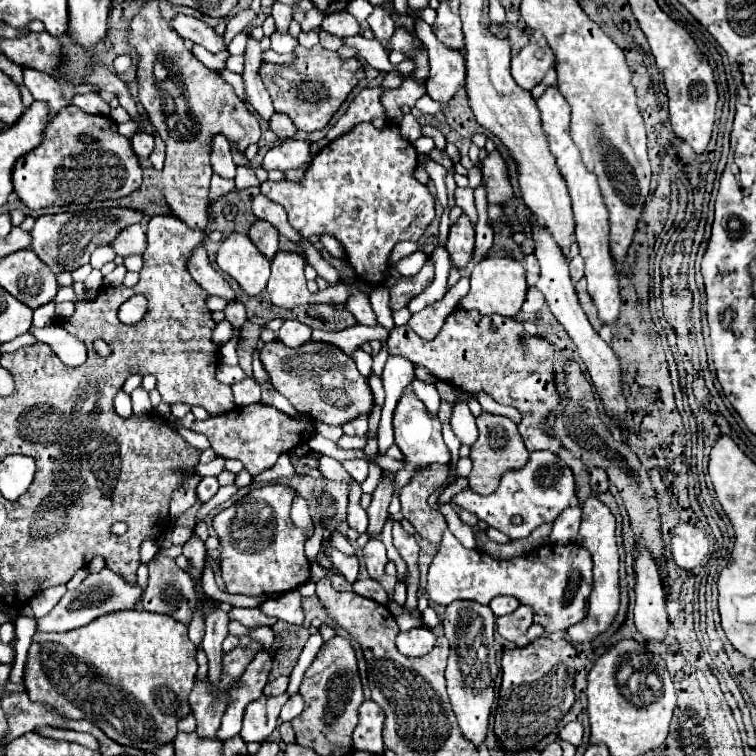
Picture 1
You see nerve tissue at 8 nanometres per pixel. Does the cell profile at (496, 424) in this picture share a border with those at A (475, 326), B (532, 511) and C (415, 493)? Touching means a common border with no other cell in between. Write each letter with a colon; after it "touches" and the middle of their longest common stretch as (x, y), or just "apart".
A: touches (522, 439)
B: touches (499, 479)
C: apart

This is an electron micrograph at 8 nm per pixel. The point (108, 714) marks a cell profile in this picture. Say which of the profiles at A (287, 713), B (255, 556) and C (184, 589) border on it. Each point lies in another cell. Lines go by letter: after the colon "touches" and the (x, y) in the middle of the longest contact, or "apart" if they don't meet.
A: apart
B: apart
C: touches (165, 614)

